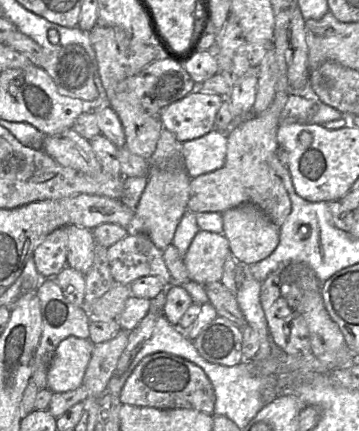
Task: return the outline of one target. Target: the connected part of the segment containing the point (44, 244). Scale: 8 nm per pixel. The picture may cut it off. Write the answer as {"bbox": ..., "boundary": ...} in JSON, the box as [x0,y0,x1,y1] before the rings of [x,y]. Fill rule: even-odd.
{"bbox":[33,227,68,278],"boundary":[[[61,227],[47,235],[33,251],[37,271],[45,278],[54,278],[67,266],[68,235]]]}

